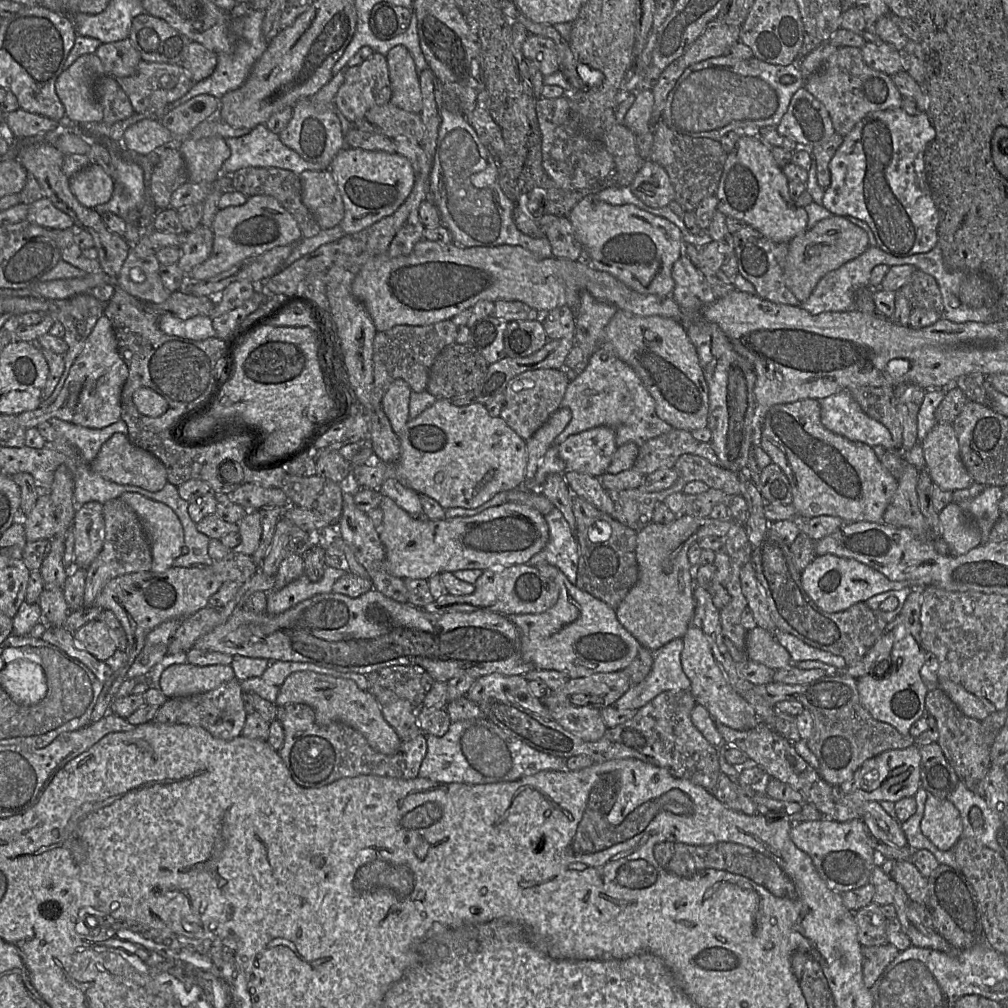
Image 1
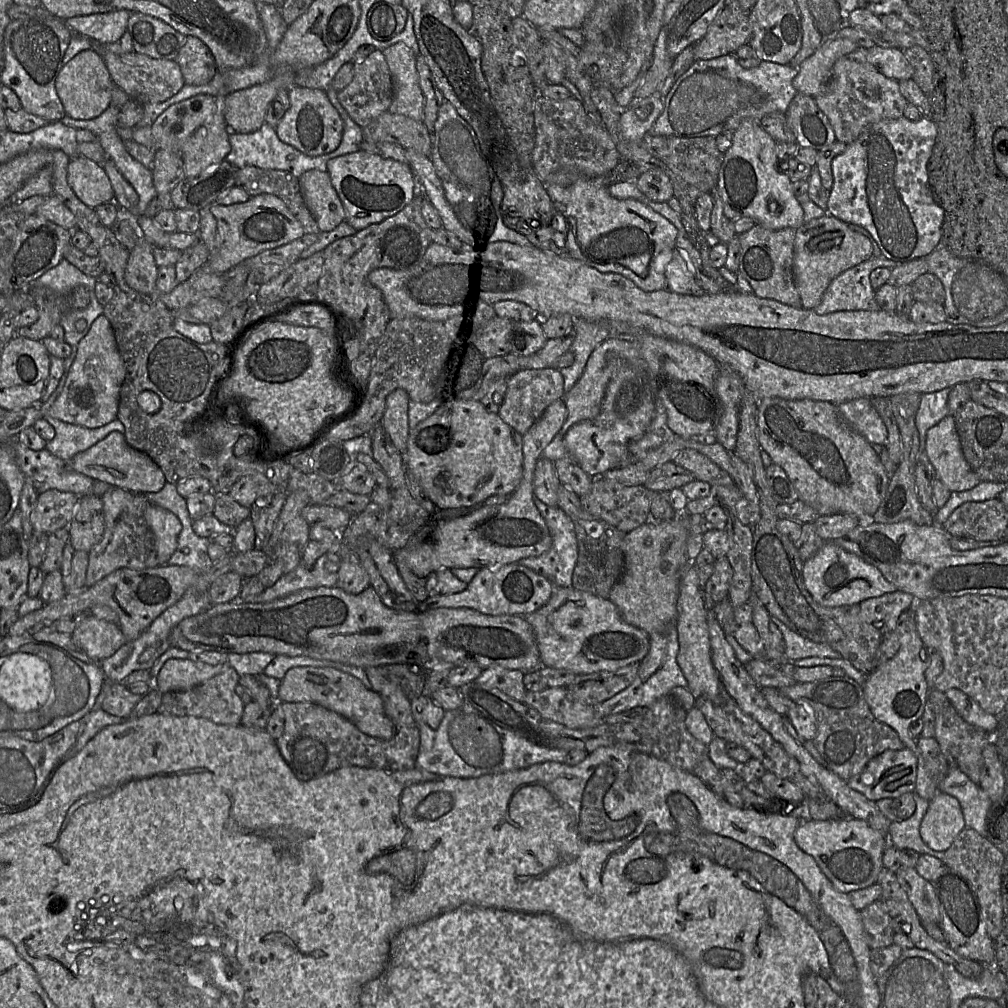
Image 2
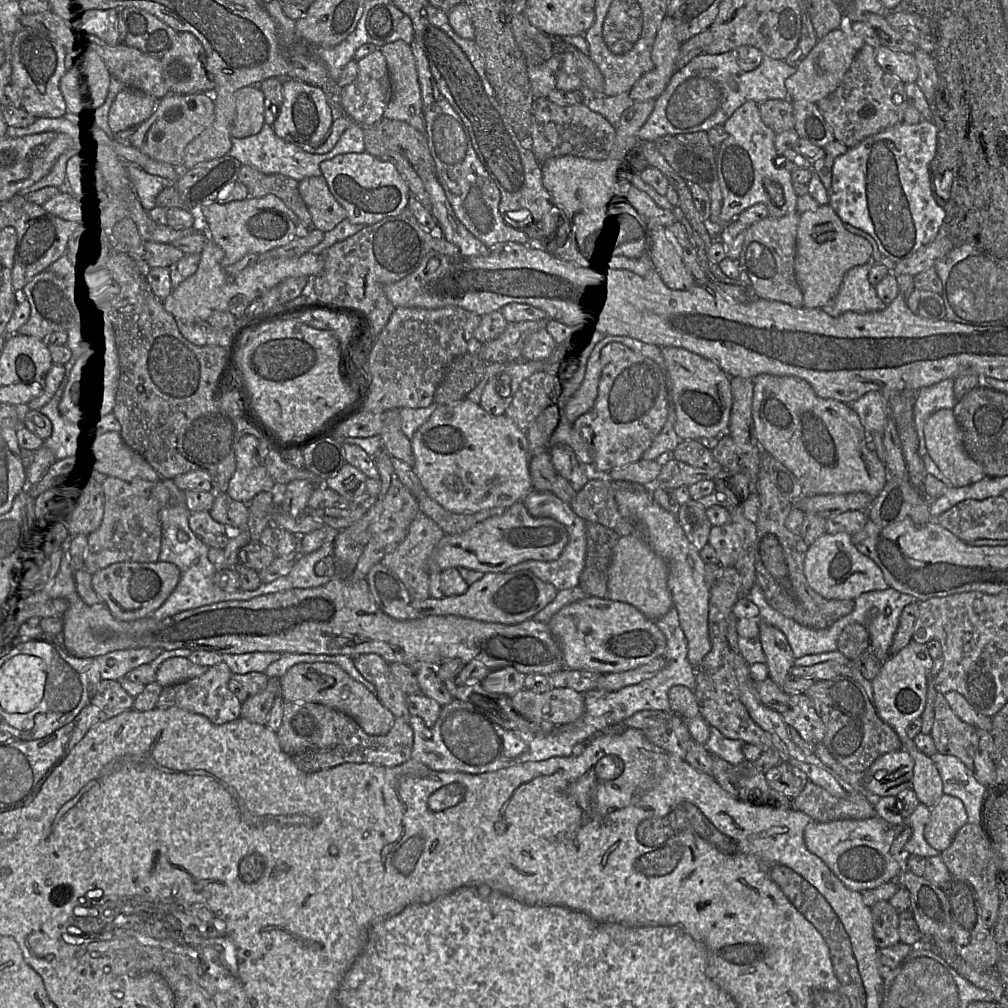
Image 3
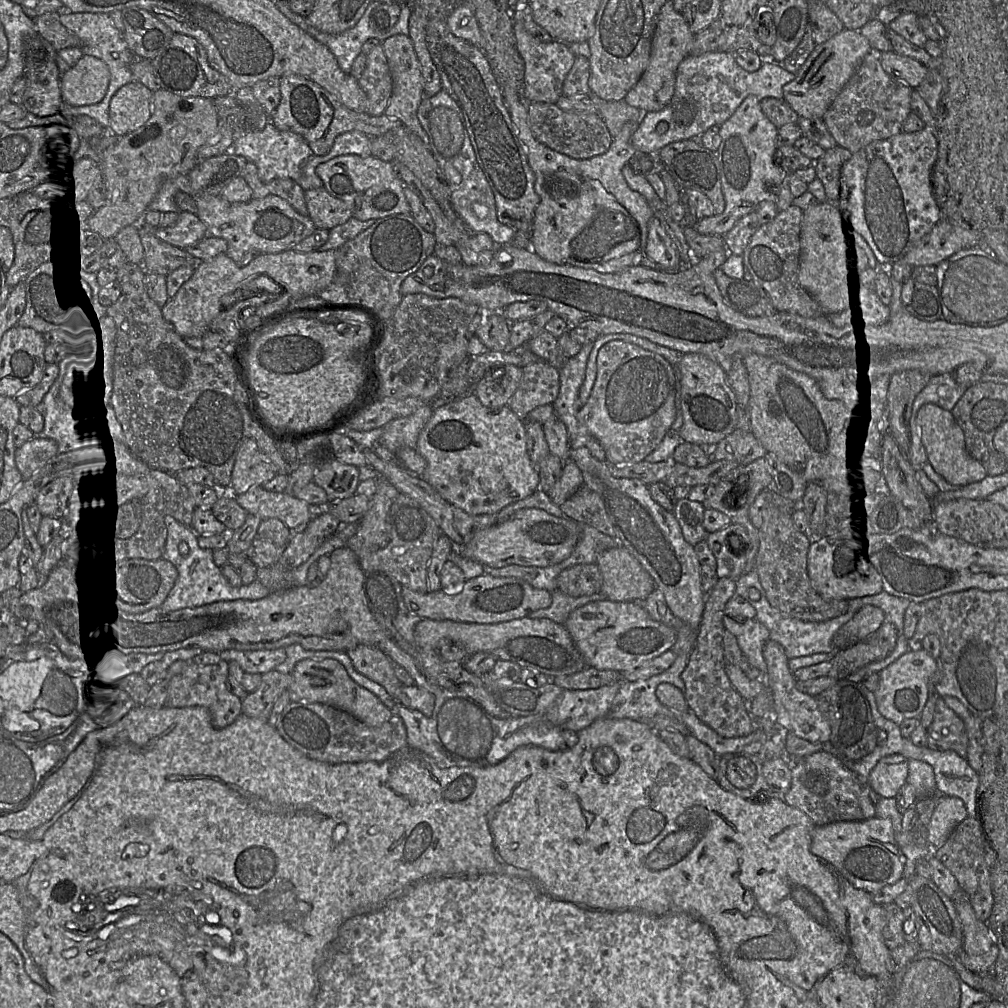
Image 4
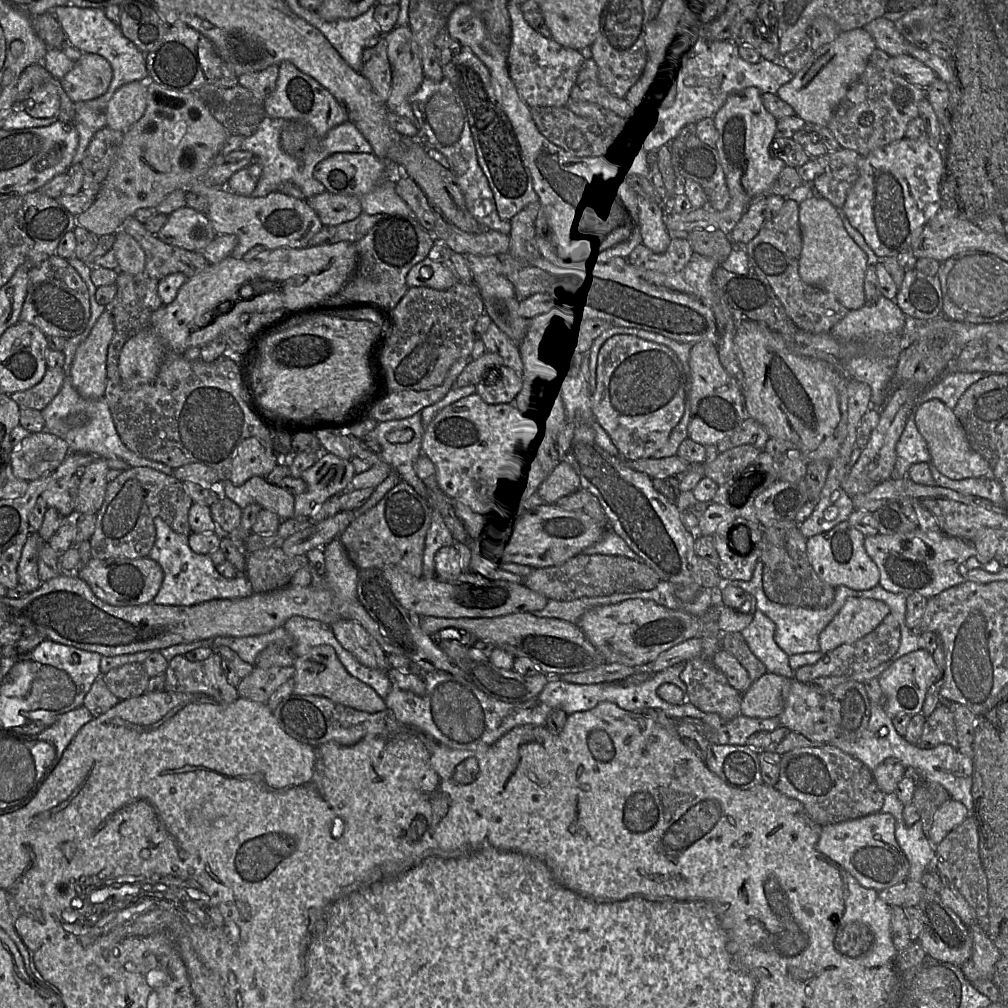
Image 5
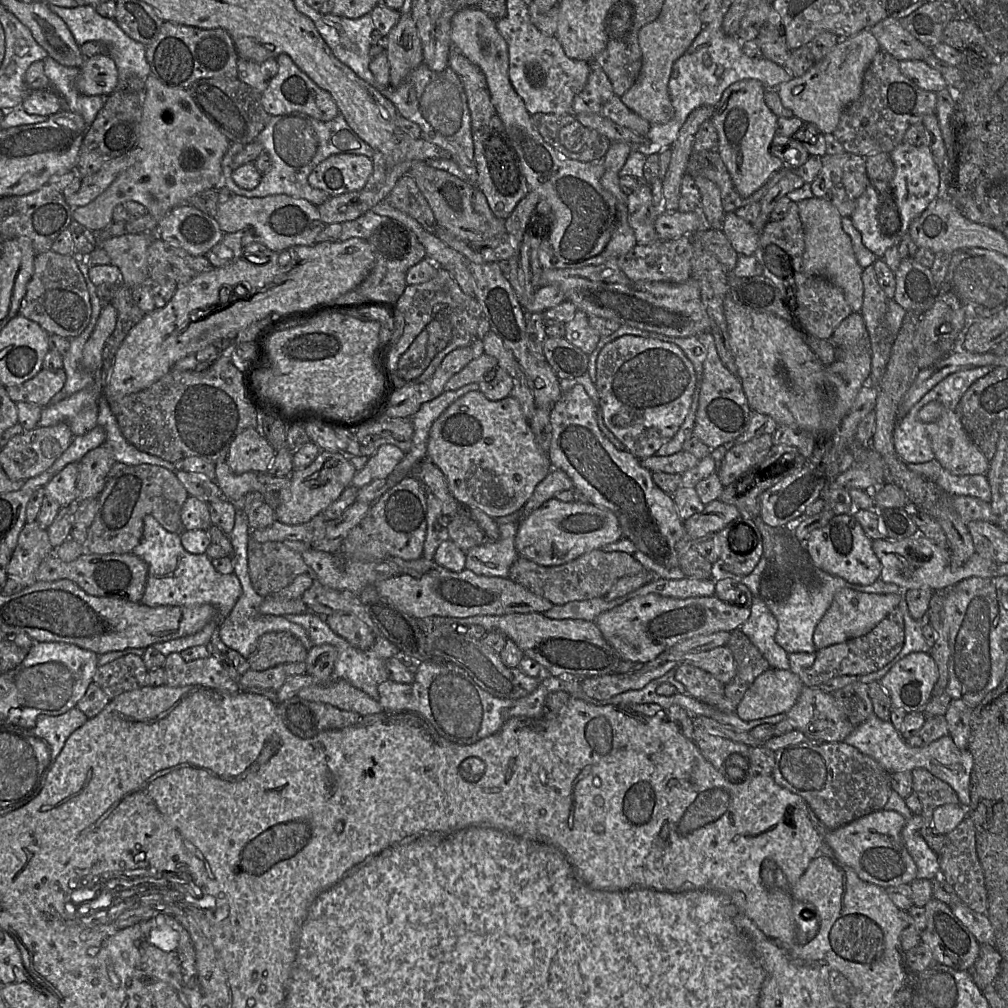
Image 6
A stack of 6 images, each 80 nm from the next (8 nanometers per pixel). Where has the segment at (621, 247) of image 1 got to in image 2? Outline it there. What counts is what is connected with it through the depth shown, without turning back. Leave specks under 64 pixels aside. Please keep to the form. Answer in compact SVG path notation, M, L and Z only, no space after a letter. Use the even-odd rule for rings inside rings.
M580 177L569 186L546 185L551 200L569 224L566 256L603 273L621 274L646 292L667 289L665 267L676 248L677 228L635 199L611 196L608 186L604 177Z

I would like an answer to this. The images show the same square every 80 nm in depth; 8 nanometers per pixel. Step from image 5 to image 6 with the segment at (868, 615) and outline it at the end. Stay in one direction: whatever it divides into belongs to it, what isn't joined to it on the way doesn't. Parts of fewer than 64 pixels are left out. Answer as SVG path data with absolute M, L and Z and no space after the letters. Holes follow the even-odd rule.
M850 588L838 590L834 595L831 606L814 631L813 639L816 649L826 648L867 634L899 605L901 599L902 595L899 593L865 593Z

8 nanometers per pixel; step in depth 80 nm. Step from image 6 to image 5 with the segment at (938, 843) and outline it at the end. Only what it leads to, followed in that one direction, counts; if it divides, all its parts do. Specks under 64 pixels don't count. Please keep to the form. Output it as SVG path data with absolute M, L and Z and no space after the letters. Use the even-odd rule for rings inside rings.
M920 781L917 783L913 803L920 811L922 829L928 838L935 812L949 799L951 799L950 794L941 784L932 781Z

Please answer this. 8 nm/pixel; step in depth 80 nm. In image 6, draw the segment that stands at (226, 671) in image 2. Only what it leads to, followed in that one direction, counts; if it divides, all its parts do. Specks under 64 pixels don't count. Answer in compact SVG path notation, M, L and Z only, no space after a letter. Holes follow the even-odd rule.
M171 653L166 656L163 668L165 685L170 687L197 685L227 693L241 691L239 684L229 677L213 656L185 661L179 653Z

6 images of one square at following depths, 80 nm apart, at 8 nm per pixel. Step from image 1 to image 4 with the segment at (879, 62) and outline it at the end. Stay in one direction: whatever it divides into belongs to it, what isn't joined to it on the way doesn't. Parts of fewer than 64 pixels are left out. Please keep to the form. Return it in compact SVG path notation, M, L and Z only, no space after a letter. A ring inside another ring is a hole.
M893 50L882 52L880 61L885 72L903 81L912 89L918 88L927 74L928 68L925 65Z

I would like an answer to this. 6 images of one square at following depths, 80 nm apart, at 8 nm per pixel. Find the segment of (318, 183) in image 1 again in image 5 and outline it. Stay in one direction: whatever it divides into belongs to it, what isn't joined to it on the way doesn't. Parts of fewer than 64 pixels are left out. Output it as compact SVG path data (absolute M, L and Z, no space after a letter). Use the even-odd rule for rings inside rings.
M326 190L307 201L323 226L336 227L363 213L360 199L356 196L331 194Z

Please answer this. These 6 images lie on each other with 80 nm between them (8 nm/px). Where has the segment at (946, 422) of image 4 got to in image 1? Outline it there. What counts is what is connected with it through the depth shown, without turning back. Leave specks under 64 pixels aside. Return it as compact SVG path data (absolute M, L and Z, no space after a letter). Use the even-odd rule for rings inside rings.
M937 424L922 442L926 470L943 490L969 488L975 481L965 468L953 424Z

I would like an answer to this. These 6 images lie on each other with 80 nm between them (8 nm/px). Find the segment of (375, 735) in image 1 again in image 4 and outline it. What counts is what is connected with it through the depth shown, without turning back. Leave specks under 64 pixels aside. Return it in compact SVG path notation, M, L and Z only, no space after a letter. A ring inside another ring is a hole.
M304 659L296 663L292 681L287 688L291 701L317 702L346 711L368 726L378 727L388 721L394 711L387 707L373 692L360 686L335 659Z

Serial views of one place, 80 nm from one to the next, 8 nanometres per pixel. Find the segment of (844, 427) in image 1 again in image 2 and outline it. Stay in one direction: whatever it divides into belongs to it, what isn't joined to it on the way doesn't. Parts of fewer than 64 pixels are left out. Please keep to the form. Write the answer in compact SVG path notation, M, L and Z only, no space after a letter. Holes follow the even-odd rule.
M868 397L838 404L841 417L870 444L885 445L888 431Z

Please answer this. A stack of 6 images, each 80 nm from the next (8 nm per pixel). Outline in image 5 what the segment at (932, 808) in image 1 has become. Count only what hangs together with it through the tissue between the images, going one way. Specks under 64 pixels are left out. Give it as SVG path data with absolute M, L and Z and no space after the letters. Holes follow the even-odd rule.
M949 799L934 814L934 821L929 834L930 842L936 846L947 834L968 817L968 810L961 802Z

